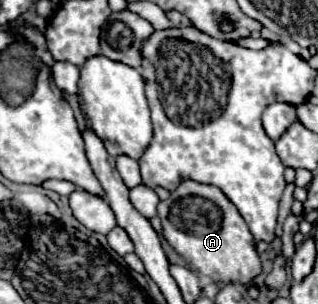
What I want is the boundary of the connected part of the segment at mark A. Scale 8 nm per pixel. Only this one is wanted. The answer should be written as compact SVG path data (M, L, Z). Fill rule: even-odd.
M183 181L167 201L159 203L159 217L163 223L163 237L167 239L167 243L181 257L185 257L197 269L197 273L211 277L215 283L249 285L261 273L261 259L255 249L255 237L251 235L245 219L239 215L235 205L223 195L219 187L201 185L195 181ZM195 195L213 201L219 207L219 217L209 215L209 211L199 211L199 207L181 211L183 199Z

